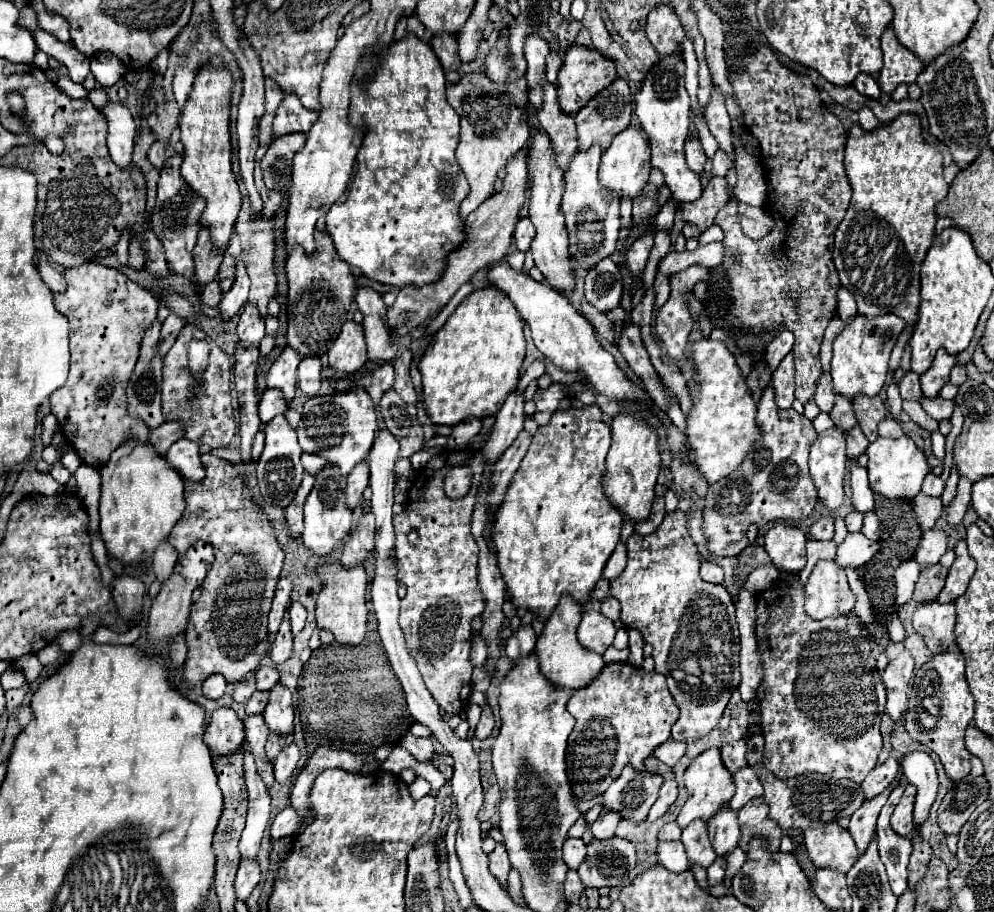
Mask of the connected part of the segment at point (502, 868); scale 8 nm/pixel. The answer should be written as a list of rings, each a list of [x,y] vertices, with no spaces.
[[[497,843],[497,847],[489,855],[489,869],[499,879],[503,889],[507,889],[507,873],[511,869],[511,863],[509,863],[509,857],[507,857],[507,851],[505,851],[503,843]]]

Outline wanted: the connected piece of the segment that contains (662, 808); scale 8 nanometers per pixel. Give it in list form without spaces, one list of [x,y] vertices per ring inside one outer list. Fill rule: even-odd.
[[[671,779],[671,781],[663,781],[663,785],[661,785],[661,789],[659,789],[659,797],[657,797],[657,801],[653,803],[653,807],[651,807],[651,811],[649,811],[649,815],[647,815],[647,819],[649,821],[655,821],[657,817],[661,817],[673,803],[675,803],[675,799],[677,799],[677,783]]]

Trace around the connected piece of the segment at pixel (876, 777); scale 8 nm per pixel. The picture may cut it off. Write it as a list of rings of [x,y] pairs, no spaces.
[[[889,757],[885,763],[871,769],[869,775],[861,783],[865,799],[871,799],[871,797],[879,795],[889,783],[893,783],[895,777],[897,777],[897,771],[899,771],[899,761],[895,757]]]

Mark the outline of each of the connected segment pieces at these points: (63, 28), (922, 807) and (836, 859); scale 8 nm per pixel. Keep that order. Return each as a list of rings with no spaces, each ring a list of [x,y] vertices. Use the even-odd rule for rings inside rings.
[[[37,7],[37,19],[39,19],[41,29],[55,35],[59,41],[69,41],[69,23],[65,21],[65,17]]]
[[[913,751],[901,759],[903,777],[917,787],[915,797],[915,825],[921,827],[937,795],[937,769],[927,753]]]
[[[837,823],[807,829],[805,849],[815,867],[837,869],[839,873],[847,873],[857,861],[857,845],[853,845],[851,833]]]

